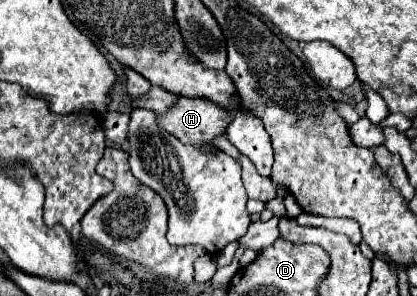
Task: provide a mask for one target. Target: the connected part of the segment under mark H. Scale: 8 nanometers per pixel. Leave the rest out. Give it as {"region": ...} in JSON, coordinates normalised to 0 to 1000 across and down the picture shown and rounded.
{"region":[[[417,324],[417,351],[379,385],[379,426],[417,453],[441,486],[508,486],[508,466],[532,453],[552,419],[552,392],[537,365],[523,365],[494,331]]]}

